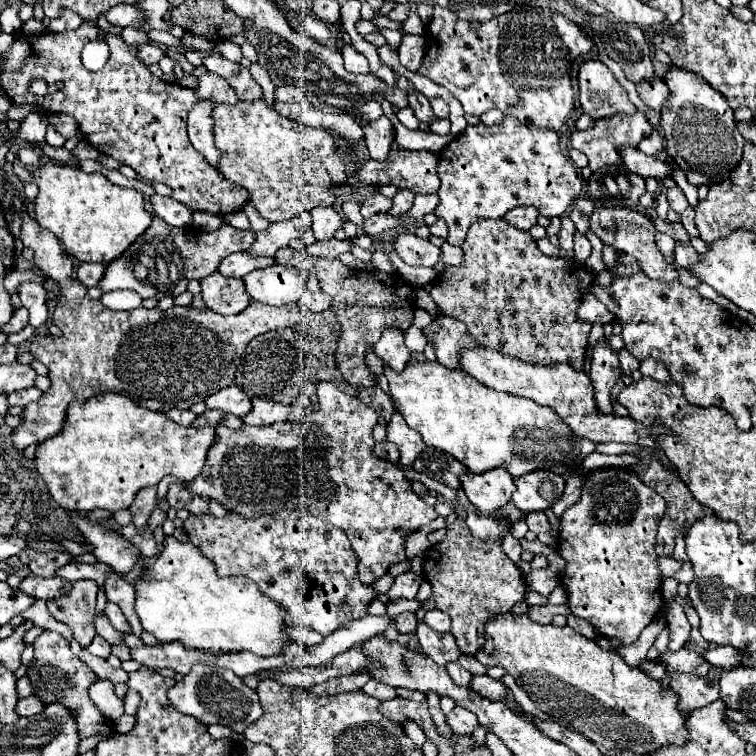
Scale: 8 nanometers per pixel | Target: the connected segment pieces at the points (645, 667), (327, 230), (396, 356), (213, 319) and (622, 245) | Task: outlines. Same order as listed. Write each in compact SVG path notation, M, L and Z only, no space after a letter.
M645 660L639 667L643 672L655 680L662 680L667 675L667 670L664 664L653 663L653 661Z
M333 206L313 208L311 214L313 214L313 234L317 240L331 240L343 224L341 214Z
M387 328L383 330L381 338L373 346L375 354L387 362L393 370L403 370L405 364L411 358L411 352L405 346L405 334L399 328Z
M27 212L23 214L21 242L35 252L35 264L49 278L59 282L61 294L53 322L61 324L63 336L33 338L29 346L31 356L49 368L51 388L45 390L37 402L23 408L23 422L11 432L11 442L17 450L55 436L63 428L67 404L99 392L125 394L135 404L157 412L167 412L169 408L185 410L195 402L203 402L233 382L237 360L249 340L267 330L293 326L303 318L303 310L297 304L275 308L255 300L235 316L223 316L211 310L199 312L193 306L115 312L105 308L99 300L91 300L87 288L71 278L71 256L61 248L59 240L41 228Z
M597 208L589 216L589 224L591 224L591 230L601 238L603 244L609 244L617 250L623 250L625 254L635 256L639 260L639 266L643 268L643 272L649 278L663 280L663 282L677 280L677 270L673 270L671 266L665 264L665 258L655 244L655 232L657 232L655 224L643 212L637 212L633 208Z

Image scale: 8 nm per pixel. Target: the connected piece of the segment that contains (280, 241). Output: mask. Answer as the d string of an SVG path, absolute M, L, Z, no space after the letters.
M303 212L303 216L293 216L283 222L273 222L267 230L255 232L255 242L249 248L253 258L259 256L275 256L275 252L287 246L291 240L301 238L303 232L311 228L311 214Z

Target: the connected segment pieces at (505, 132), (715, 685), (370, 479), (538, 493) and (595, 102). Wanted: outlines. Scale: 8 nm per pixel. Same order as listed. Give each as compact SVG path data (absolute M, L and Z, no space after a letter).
M505 116L497 126L467 126L465 134L459 134L443 148L437 174L441 188L433 214L447 222L447 242L453 246L465 242L467 230L477 218L499 220L515 206L535 206L545 218L561 216L583 190L583 178L559 148L559 134L527 128L513 116Z
M709 672L707 676L689 676L689 674L673 674L671 688L679 696L679 712L683 716L691 716L695 708L703 708L707 698L719 696L719 674Z
M331 382L317 384L317 398L319 410L311 414L311 420L285 420L271 426L243 424L241 430L219 424L217 440L207 452L207 462L201 470L201 476L185 484L191 494L197 494L205 500L217 500L225 510L235 512L241 518L245 516L247 520L265 514L277 514L287 508L311 510L313 516L319 516L321 520L327 520L333 526L345 530L359 560L361 582L373 584L387 572L391 564L405 560L405 536L437 518L437 512L411 490L411 482L397 464L389 460L377 460L371 454L375 444L371 430L377 424L377 412L373 408L365 406L357 398L343 394Z
M535 470L521 478L513 480L517 490L513 492L511 500L521 512L533 512L533 510L547 510L553 506L555 500L559 500L565 480L563 476L551 472L551 470Z
M587 60L579 68L579 104L591 118L607 118L613 114L635 114L625 88L615 80L613 72L599 60Z

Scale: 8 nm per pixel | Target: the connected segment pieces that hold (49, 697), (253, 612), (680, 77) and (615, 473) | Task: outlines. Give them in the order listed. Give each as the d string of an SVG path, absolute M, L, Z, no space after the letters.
M45 630L41 636L37 636L33 646L35 646L35 656L27 668L27 678L31 680L31 686L37 694L37 698L43 704L59 702L65 708L69 708L75 716L77 732L81 734L79 736L81 740L89 738L89 736L99 736L99 734L111 736L115 732L115 722L111 722L107 716L103 716L101 710L93 704L93 700L87 696L89 686L97 680L95 672L83 660L73 656L73 652L69 650L69 644L57 632Z
M165 536L163 550L147 560L147 568L133 582L135 588L135 612L147 632L151 632L159 642L181 642L185 648L205 650L205 652L239 652L249 650L259 656L275 656L281 650L281 644L289 638L283 634L285 612L257 590L253 580L237 578L219 578L213 562L201 556L199 548L189 542L179 542L175 536Z
M671 64L665 74L665 84L671 90L665 108L661 110L661 128L667 140L667 154L685 172L695 186L717 184L729 176L743 152L743 136L737 130L733 110L727 100L695 72Z
M597 468L597 470L591 470L587 472L585 476L585 482L583 482L583 492L581 492L581 498L569 506L563 514L561 514L561 524L559 524L559 546L557 546L557 552L559 556L567 562L565 570L559 574L561 578L561 584L565 586L567 594L569 594L569 608L575 616L587 620L601 636L607 636L607 638L617 638L621 640L623 644L633 644L639 634L643 632L645 626L649 626L657 612L661 612L663 608L663 594L661 594L661 584L663 584L663 578L661 578L661 570L657 566L657 554L655 554L655 536L657 536L657 526L659 526L659 520L663 518L665 514L665 500L653 490L649 488L647 484L641 484L641 480L631 472L631 470L625 470L625 468Z

